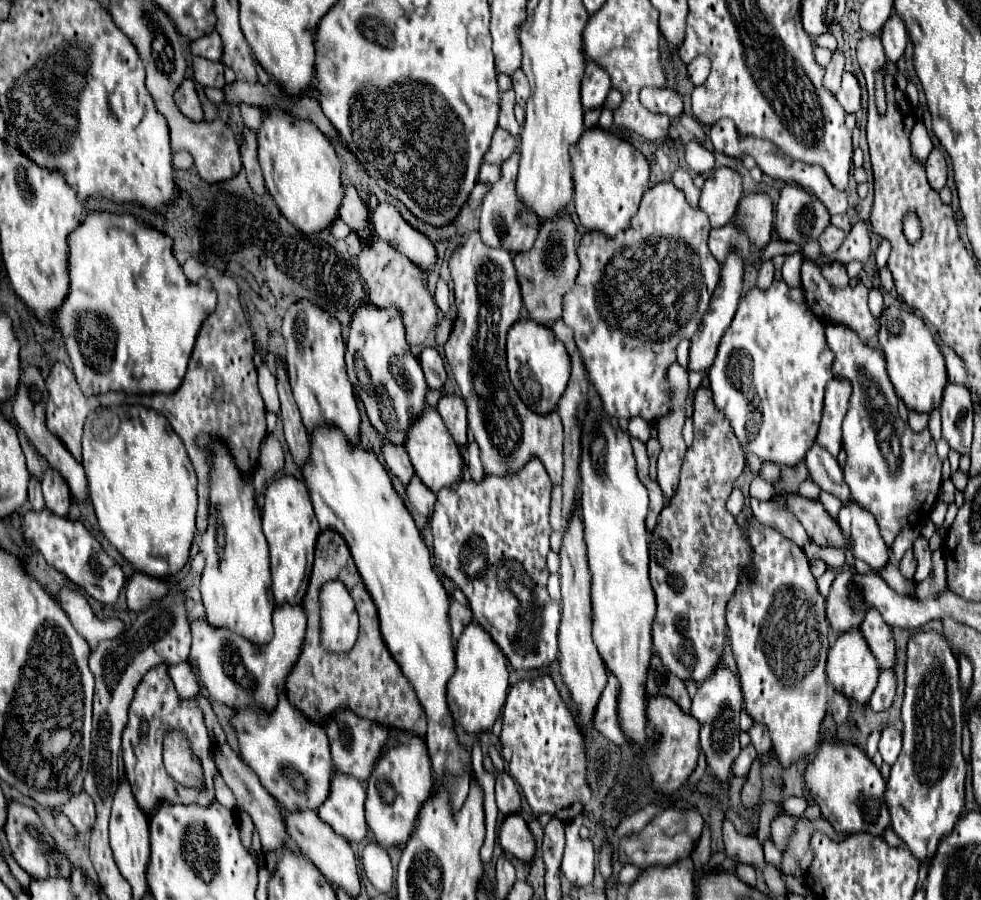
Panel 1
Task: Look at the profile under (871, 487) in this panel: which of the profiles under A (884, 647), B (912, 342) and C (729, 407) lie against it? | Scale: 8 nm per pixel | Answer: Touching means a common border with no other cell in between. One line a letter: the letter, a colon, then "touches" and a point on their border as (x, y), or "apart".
A: apart
B: touches (888, 375)
C: touches (831, 350)

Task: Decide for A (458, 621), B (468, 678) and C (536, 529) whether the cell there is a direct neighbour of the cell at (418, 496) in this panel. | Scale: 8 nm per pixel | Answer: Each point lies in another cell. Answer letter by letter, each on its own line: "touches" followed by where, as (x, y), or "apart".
A: apart
B: apart
C: touches (434, 506)

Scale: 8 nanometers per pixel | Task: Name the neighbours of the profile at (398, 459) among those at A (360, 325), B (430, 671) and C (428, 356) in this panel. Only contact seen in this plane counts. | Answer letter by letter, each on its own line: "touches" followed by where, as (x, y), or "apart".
A: touches (392, 442)
B: touches (388, 470)
C: apart

